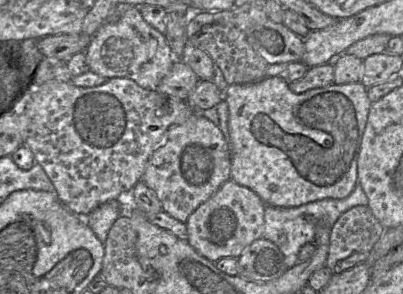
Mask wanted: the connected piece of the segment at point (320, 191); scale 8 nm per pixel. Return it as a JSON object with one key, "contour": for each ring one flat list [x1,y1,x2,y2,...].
{"contour":[[265,77,260,81,246,85,230,85,224,93,223,100,229,109,229,135,231,172,230,180,255,192,266,204,274,207,299,207,323,199,344,199,348,197,358,183,357,162,361,140,372,103,368,99,367,89,361,83,332,84,322,88,308,90,301,94,292,92,289,82,284,77]]}

